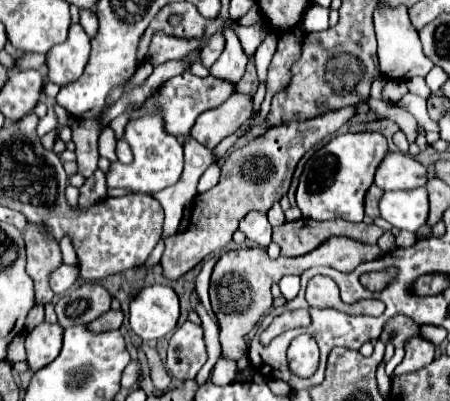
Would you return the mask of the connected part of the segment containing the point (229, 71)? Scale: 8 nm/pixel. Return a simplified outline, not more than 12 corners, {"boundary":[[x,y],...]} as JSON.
{"boundary":[[225,30],[225,50],[211,66],[215,78],[237,82],[247,56],[233,30]]}

